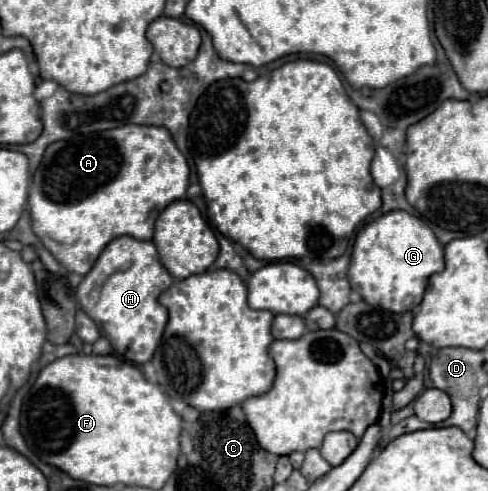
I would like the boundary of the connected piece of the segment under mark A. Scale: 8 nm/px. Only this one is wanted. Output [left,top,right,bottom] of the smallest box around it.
[28,124,190,276]

